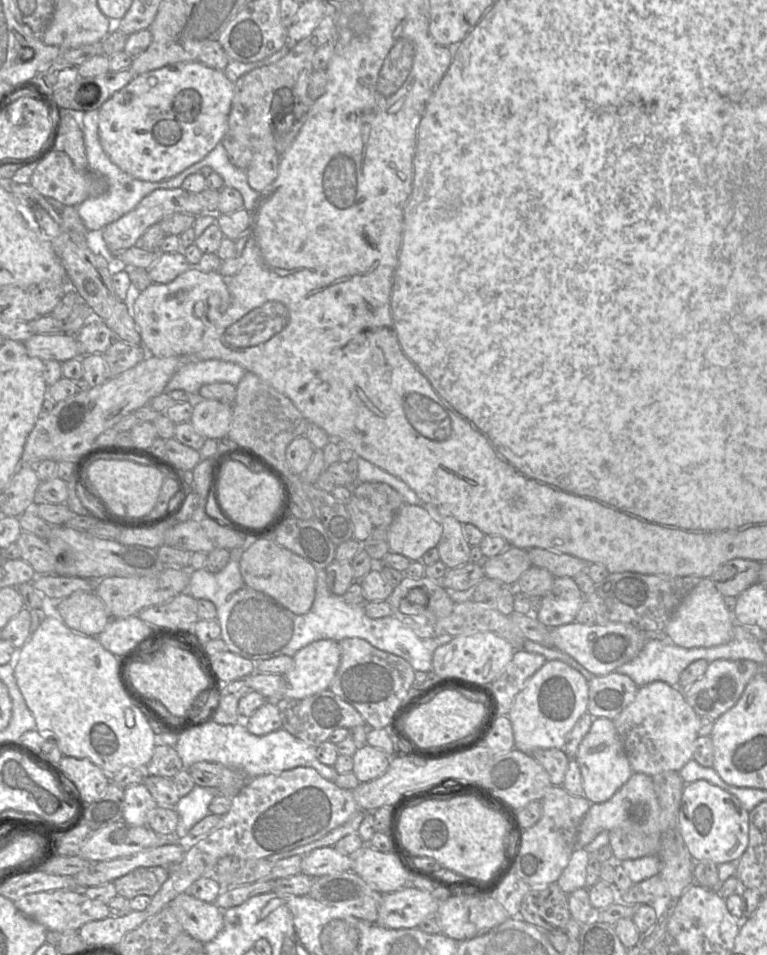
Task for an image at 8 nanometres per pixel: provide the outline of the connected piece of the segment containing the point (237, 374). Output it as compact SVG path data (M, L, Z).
M205 360L199 362L191 362L182 366L170 379L166 386L165 392L174 390L183 390L189 393L193 399L197 398L197 394L203 385L224 382L236 386L246 371L239 365L222 360Z

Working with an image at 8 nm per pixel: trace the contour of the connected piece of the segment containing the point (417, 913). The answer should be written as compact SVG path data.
M410 885L382 894L375 924L391 929L418 928L427 918L436 916L440 902Z

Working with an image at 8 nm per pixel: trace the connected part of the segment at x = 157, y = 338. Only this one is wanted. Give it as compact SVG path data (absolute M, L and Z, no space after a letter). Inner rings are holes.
M190 267L170 283L152 283L141 291L135 300L132 317L148 355L159 358L192 355L201 348L206 323L218 319L230 304L230 292L218 271L204 273Z

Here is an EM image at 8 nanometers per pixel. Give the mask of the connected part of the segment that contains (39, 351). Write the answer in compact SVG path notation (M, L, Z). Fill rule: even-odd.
M66 333L33 334L24 341L27 353L43 361L55 360L63 363L81 358L81 349L76 335Z

